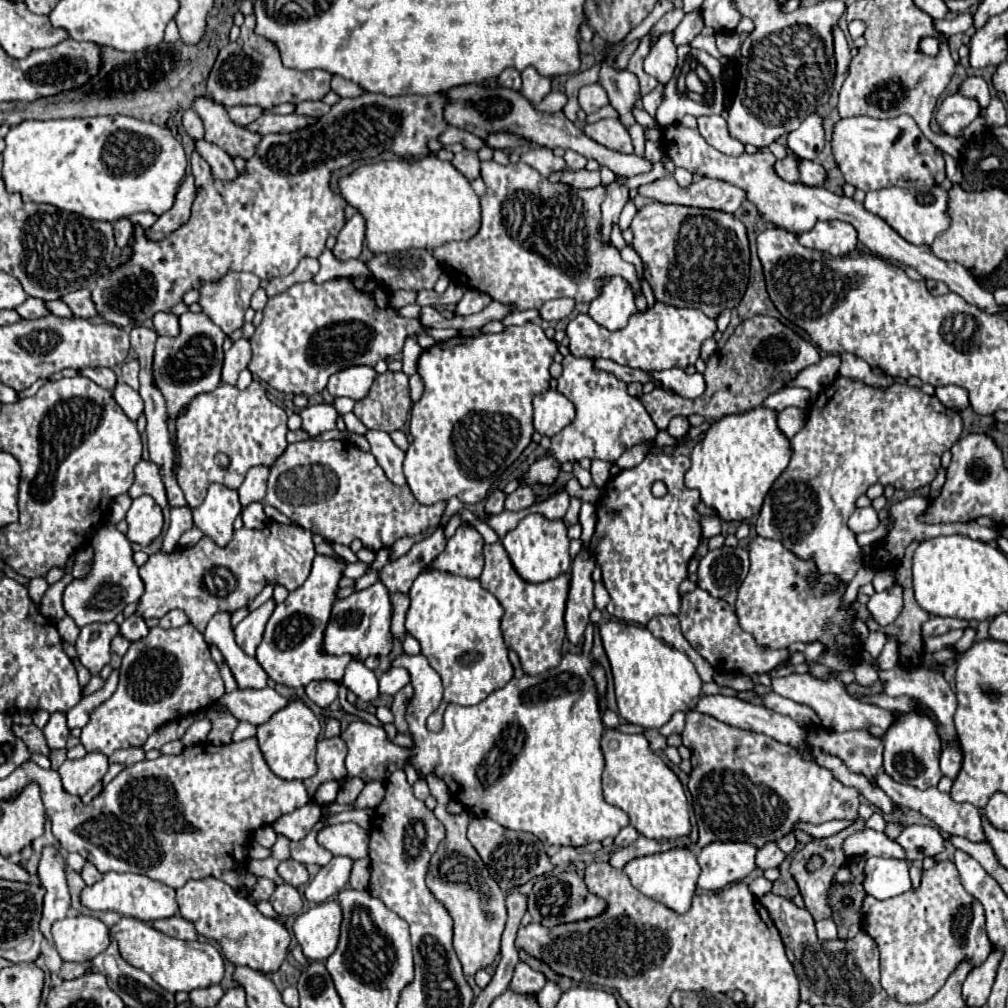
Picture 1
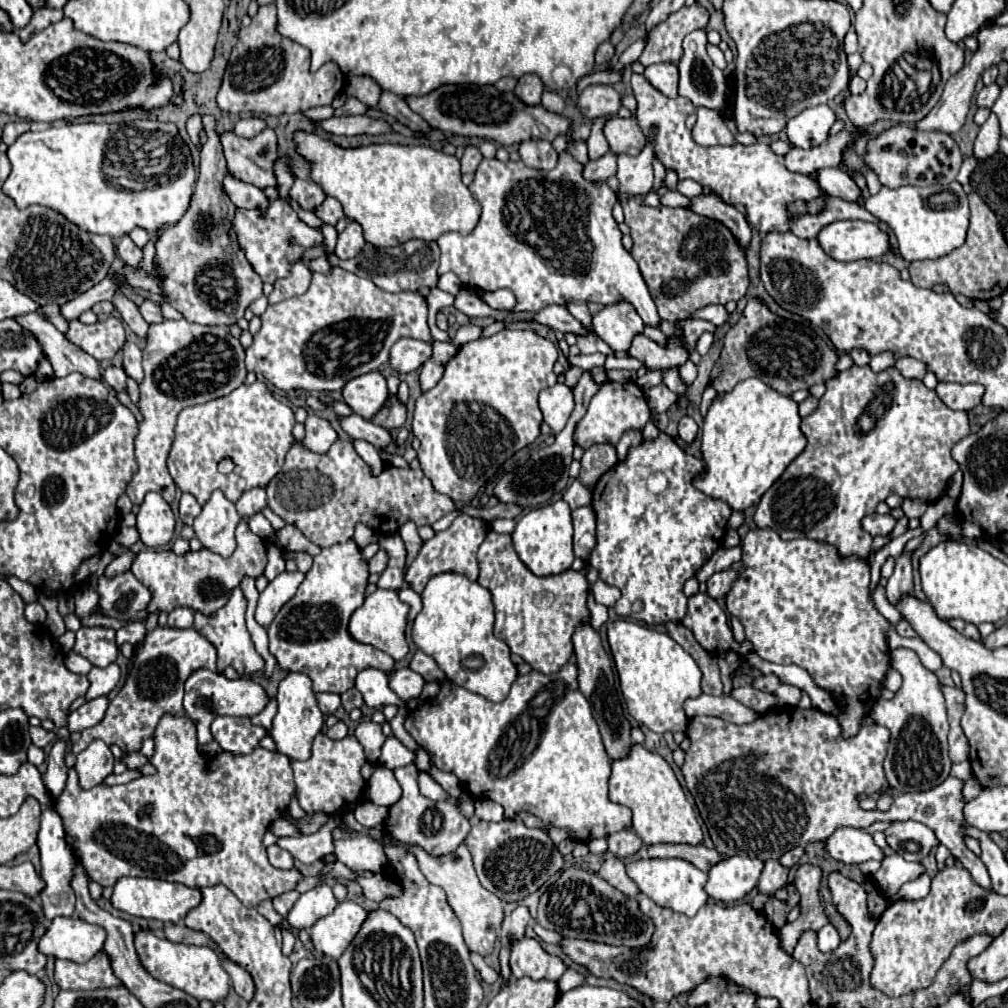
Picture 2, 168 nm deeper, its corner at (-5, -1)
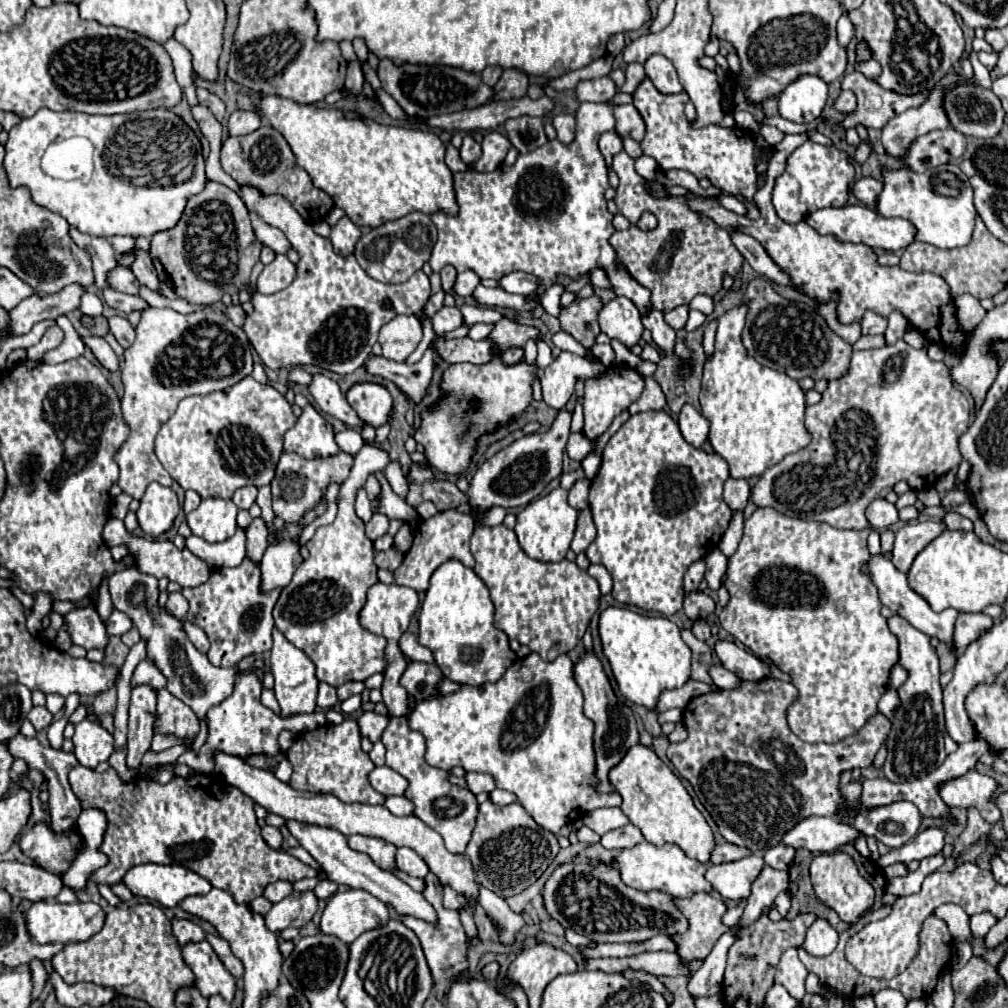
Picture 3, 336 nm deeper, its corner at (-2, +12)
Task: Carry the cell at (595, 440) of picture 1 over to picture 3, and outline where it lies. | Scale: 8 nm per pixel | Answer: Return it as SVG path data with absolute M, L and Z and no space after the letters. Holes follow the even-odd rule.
M610 366L600 376L594 376L592 380L586 380L584 384L584 434L588 438L596 438L602 432L608 430L612 420L622 414L632 402L636 402L642 396L644 390L644 376L638 374L634 368L624 366Z

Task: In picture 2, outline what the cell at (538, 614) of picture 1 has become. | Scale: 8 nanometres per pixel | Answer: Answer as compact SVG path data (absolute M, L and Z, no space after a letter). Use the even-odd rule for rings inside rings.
M489 531L485 541L479 547L477 553L479 561L479 585L489 589L495 605L495 637L505 641L511 649L511 653L523 657L533 669L541 673L557 673L573 655L573 633L575 627L581 623L587 623L591 619L589 607L587 607L587 595L589 595L589 583L581 571L563 571L559 575L547 575L547 577L537 577L533 575L523 561L517 557L513 549L511 535L501 535L495 531Z

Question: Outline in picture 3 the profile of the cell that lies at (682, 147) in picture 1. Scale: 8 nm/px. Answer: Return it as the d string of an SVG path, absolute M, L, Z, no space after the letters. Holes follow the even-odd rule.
M644 78L638 88L632 94L634 106L640 112L644 124L646 124L646 136L640 142L646 156L652 156L662 170L678 168L692 172L698 180L708 178L712 186L716 186L722 194L732 196L744 196L746 202L754 204L754 194L758 190L758 158L768 156L772 158L772 150L762 150L756 146L756 138L738 126L734 128L722 128L722 126L706 126L700 130L690 128L684 106L689 101L686 92L678 94L662 94L654 88L654 84Z

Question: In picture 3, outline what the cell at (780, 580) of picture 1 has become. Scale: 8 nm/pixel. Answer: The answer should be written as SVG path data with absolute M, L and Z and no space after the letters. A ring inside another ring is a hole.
M758 508L746 522L744 522L744 534L742 540L734 552L734 556L728 560L728 580L726 588L730 592L730 602L720 614L720 624L724 630L728 630L734 638L738 638L746 648L750 648L758 658L766 656L772 658L774 664L792 676L792 682L798 688L796 702L788 708L788 724L790 730L804 742L838 742L846 736L856 734L864 722L878 712L878 700L884 694L888 686L888 674L890 668L898 662L898 640L888 630L888 622L882 616L882 604L876 592L876 586L872 580L868 580L868 572L864 572L864 564L868 564L868 534L870 528L864 530L838 530L824 522L804 522L798 518L782 516L774 508Z

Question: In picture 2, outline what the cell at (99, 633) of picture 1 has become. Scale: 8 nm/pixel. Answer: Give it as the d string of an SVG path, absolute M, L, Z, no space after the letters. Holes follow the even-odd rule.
M81 627L77 631L75 639L75 653L89 659L91 665L107 667L117 657L117 643L115 643L115 631L105 627Z

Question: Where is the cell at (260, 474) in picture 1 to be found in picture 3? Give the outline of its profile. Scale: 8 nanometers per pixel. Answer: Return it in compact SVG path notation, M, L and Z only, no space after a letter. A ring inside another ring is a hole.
M244 486L244 488L238 488L232 496L232 502L238 506L238 508L244 508L248 510L254 502L256 502L256 494L258 494L258 488L256 486Z

